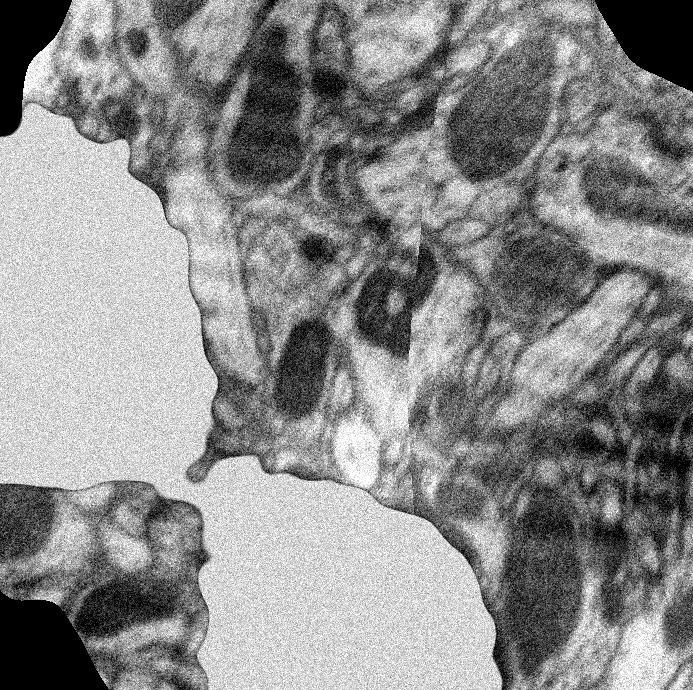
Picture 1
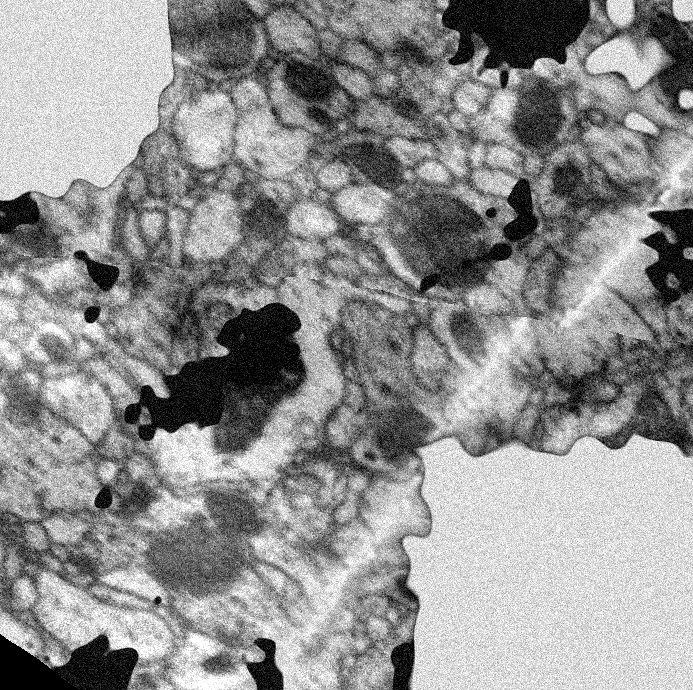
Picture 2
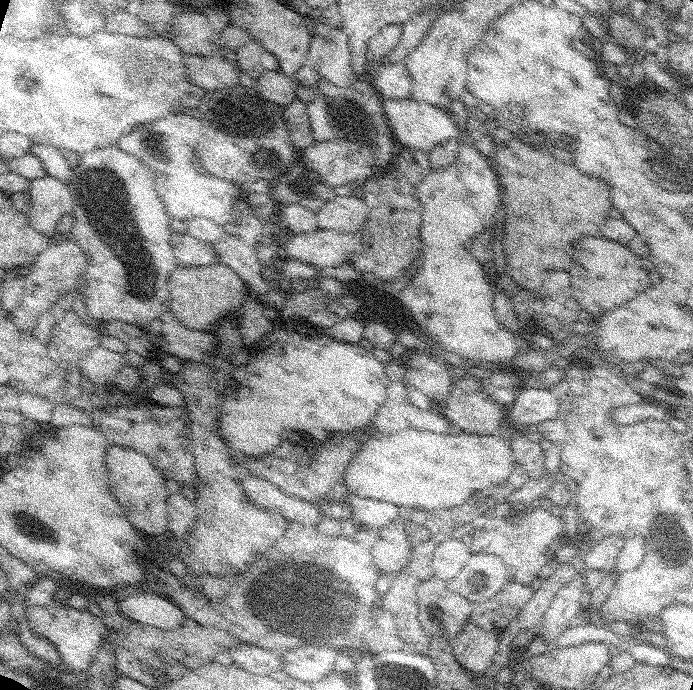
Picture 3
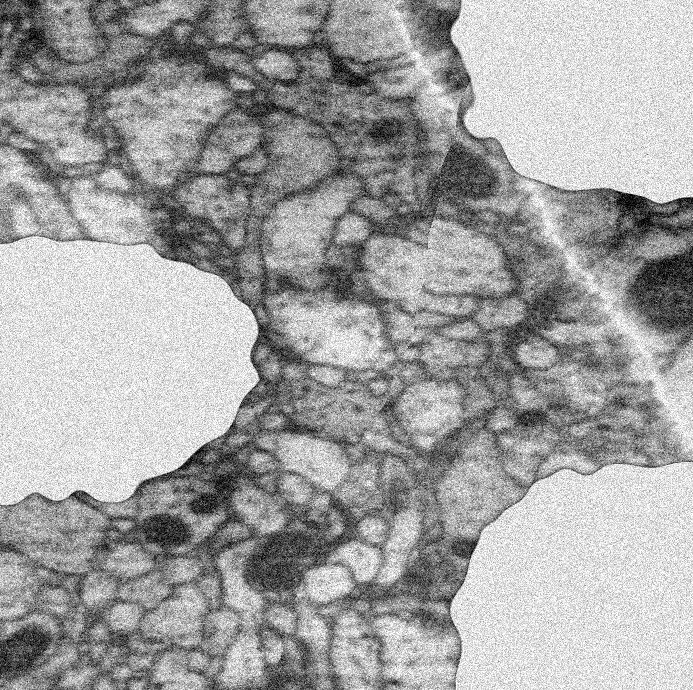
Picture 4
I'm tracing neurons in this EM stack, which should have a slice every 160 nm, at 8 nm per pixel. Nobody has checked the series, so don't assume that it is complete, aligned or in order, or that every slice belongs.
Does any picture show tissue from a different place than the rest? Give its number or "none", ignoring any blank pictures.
1

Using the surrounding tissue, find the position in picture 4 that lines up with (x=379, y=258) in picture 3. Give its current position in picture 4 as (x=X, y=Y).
(x=337, y=456)

